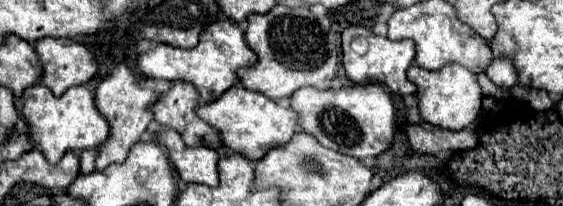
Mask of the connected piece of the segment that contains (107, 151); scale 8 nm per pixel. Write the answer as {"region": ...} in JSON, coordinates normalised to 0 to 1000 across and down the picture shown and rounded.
{"region":[[[217,296],[199,364],[192,364],[171,432],[171,519],[178,529],[181,558],[188,558],[192,597],[195,597],[195,665],[185,704],[178,704],[178,743],[171,762],[171,820],[185,820],[199,791],[220,791],[220,772],[227,762],[227,733],[238,694],[249,684],[249,655],[259,636],[263,597],[274,578],[266,510],[281,490],[281,451],[252,422],[249,413],[249,374],[234,345],[234,325]]]}

